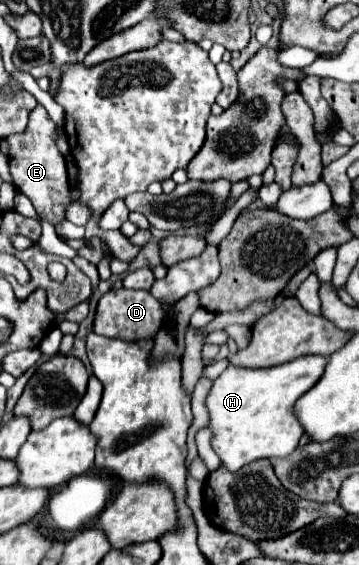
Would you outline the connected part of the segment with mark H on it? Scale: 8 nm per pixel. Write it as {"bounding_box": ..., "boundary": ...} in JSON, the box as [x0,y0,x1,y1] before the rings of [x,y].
{"bounding_box":[205,355,327,471],"boundary":[[[305,355],[305,357],[297,357],[289,363],[283,363],[277,367],[267,367],[267,369],[243,369],[243,367],[229,365],[213,381],[213,385],[205,397],[205,407],[209,411],[207,427],[213,433],[213,439],[211,439],[213,451],[219,455],[225,469],[237,471],[253,461],[271,459],[271,457],[287,457],[289,453],[295,451],[303,429],[301,429],[299,421],[293,417],[293,405],[305,391],[309,391],[319,381],[325,365],[327,365],[325,355]]]}

